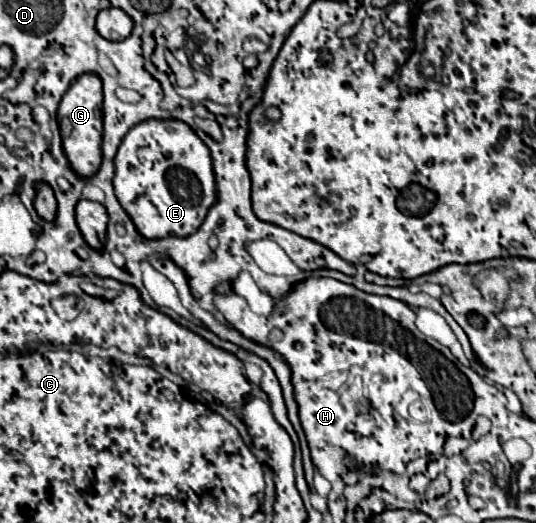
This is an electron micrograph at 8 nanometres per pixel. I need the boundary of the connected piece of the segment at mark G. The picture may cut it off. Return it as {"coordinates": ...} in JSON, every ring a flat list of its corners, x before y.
{"coordinates":[[86,73,76,79,76,83,62,97,58,109,58,125,62,135,62,147,72,171,82,179,96,175,102,163,102,83,98,81,98,77]]}

